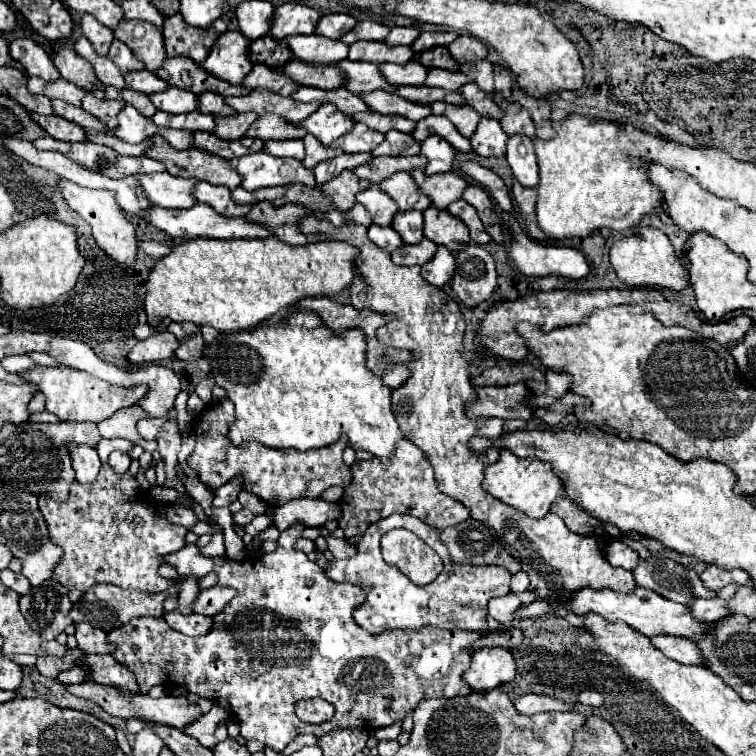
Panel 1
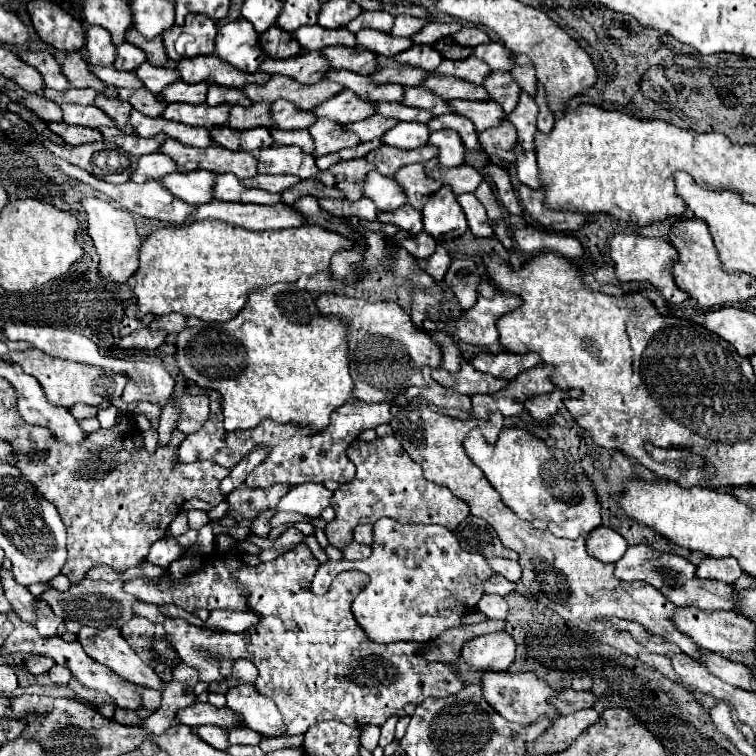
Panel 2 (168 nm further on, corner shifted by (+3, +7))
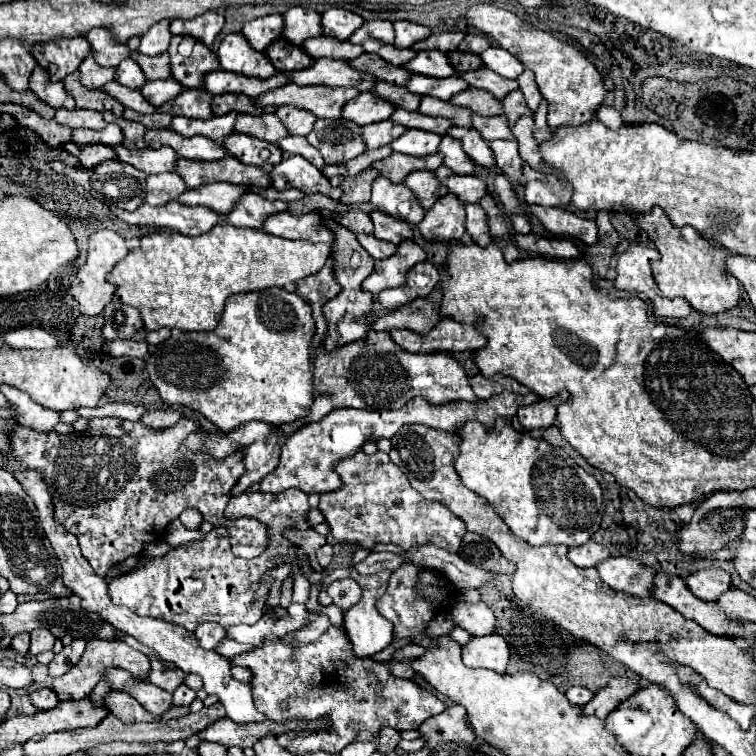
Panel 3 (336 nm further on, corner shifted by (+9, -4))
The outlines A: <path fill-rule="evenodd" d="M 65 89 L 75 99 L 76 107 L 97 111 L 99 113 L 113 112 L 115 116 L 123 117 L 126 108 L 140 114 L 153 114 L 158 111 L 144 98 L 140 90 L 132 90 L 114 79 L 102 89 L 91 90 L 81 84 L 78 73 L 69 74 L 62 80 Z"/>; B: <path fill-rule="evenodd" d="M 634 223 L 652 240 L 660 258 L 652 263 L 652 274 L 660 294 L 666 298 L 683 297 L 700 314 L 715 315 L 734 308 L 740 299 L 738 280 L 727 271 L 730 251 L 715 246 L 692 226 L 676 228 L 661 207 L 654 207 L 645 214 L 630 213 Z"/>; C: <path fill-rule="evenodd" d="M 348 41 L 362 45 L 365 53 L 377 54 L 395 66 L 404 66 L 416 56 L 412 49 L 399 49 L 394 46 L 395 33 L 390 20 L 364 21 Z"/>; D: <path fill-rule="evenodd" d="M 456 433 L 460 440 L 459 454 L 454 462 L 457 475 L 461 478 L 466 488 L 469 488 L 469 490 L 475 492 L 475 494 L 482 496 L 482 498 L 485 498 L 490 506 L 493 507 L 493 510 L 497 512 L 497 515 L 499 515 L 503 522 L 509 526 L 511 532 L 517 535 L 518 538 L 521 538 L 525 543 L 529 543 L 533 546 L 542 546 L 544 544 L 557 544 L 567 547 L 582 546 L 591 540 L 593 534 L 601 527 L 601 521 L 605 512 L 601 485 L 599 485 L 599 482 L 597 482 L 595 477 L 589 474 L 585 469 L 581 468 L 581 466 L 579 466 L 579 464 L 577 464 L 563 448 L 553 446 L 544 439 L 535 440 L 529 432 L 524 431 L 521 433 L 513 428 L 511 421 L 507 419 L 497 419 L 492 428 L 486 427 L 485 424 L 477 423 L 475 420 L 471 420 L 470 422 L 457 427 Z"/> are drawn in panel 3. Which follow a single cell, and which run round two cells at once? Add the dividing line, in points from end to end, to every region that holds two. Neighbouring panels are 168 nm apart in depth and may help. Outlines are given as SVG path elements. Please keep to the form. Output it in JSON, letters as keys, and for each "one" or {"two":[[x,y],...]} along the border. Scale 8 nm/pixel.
{"A":{"two":[[101,89],[115,98],[125,109]]},"B":"one","C":{"two":[[361,44],[369,38],[393,44]]},"D":"one"}

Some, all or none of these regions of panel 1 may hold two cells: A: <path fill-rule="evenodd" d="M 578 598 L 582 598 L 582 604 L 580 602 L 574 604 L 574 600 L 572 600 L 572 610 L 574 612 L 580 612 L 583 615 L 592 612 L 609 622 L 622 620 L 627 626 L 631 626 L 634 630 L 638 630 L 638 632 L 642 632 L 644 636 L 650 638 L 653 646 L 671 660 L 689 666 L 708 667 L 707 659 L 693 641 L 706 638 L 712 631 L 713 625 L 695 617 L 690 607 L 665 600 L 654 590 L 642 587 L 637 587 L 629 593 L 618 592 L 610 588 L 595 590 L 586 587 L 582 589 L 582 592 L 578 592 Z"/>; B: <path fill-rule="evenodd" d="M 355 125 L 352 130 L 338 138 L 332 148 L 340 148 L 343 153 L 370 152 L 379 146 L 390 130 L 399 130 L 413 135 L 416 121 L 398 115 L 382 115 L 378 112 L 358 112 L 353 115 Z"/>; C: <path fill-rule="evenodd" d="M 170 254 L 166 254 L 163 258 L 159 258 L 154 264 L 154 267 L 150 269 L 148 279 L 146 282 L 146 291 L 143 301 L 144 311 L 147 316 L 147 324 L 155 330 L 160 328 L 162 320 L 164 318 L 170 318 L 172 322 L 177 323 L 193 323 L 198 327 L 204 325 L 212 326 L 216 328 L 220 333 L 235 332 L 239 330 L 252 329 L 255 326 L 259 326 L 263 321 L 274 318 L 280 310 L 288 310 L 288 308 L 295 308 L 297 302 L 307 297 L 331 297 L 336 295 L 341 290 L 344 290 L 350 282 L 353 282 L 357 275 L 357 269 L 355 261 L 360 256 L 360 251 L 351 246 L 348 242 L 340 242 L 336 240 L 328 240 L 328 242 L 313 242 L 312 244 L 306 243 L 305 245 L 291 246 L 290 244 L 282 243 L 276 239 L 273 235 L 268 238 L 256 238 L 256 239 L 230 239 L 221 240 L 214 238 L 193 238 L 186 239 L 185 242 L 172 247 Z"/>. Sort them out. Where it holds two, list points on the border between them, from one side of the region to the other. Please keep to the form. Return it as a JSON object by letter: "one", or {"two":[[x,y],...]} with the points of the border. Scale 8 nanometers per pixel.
{"A":{"two":[[651,639],[658,634],[668,634],[677,635],[692,641]]},"B":{"two":[[355,123],[365,123],[384,134]]},"C":"one"}

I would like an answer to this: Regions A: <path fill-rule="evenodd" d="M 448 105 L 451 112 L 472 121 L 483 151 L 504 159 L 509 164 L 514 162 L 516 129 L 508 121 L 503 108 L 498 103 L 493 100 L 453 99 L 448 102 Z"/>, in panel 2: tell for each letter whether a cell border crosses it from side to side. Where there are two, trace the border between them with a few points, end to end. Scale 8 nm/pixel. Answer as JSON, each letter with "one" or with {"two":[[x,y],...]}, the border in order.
{"A":{"two":[[505,118],[494,126],[484,128],[477,133]]}}

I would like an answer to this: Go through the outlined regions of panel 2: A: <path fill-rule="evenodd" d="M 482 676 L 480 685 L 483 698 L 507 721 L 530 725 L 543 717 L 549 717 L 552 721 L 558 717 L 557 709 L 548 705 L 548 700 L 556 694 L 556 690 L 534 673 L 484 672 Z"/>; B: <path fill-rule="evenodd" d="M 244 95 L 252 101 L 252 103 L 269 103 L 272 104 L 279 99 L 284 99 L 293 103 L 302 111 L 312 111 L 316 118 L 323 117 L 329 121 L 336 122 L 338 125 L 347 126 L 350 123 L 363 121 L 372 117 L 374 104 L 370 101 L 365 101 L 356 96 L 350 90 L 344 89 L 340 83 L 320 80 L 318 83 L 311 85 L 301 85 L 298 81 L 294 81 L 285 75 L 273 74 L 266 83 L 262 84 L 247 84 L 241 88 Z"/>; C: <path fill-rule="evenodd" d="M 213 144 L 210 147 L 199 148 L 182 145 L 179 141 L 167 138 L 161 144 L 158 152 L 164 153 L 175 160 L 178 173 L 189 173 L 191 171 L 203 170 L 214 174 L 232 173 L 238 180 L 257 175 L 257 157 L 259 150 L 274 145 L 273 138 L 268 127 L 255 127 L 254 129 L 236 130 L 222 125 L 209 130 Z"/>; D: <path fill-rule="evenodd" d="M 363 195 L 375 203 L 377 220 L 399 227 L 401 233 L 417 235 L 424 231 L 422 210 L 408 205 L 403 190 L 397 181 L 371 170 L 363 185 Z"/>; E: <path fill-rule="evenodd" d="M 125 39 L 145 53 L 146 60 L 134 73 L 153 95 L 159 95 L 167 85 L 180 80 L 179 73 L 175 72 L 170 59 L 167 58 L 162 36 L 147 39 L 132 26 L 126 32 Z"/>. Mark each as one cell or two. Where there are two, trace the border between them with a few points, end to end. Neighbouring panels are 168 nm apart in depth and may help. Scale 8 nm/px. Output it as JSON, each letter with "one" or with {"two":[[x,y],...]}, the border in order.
{"A":"one","B":{"two":[[343,87],[339,92],[329,96],[311,110]]},"C":{"two":[[213,144],[215,143],[231,150],[247,150],[256,153]]},"D":{"two":[[407,204],[402,204],[392,211],[378,212]]},"E":{"two":[[146,59],[154,66],[170,65]]}}

